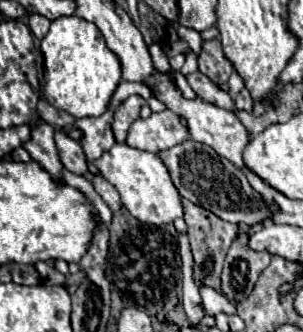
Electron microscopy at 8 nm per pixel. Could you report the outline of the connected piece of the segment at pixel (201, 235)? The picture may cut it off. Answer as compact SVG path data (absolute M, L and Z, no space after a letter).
M182 199L184 203L184 221L188 225L188 237L190 237L190 247L194 253L194 281L196 285L210 285L220 291L220 273L224 265L224 257L232 245L232 241L238 235L238 225L226 223L218 219L214 213Z

